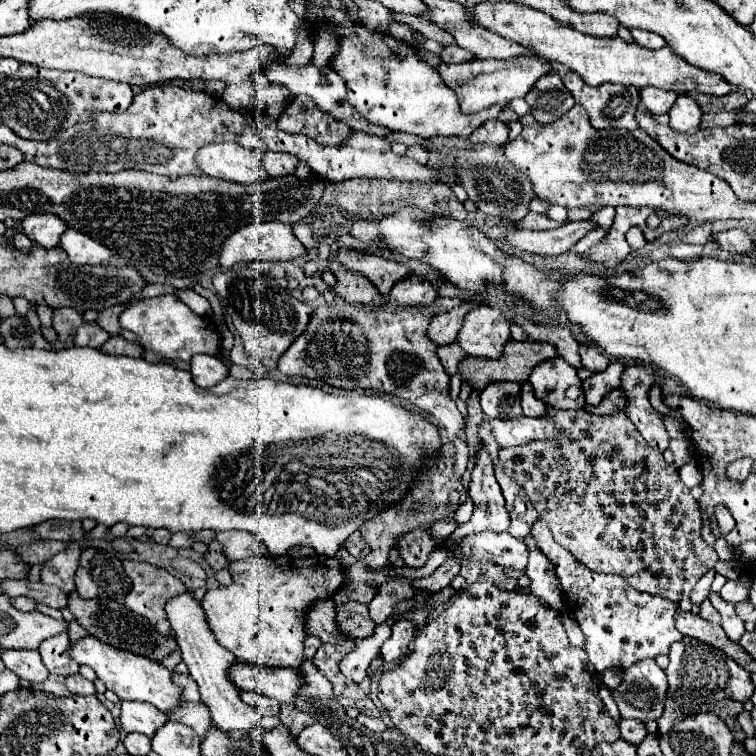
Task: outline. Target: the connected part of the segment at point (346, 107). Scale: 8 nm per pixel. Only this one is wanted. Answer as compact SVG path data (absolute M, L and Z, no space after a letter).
M270 63L268 67L264 67L264 73L266 73L266 77L270 79L270 83L288 87L288 91L290 91L292 95L308 95L322 111L326 111L328 115L332 115L332 117L338 119L338 121L348 123L354 131L362 131L362 133L366 133L366 135L380 135L380 137L386 137L386 135L392 133L392 131L386 129L386 127L368 123L368 121L348 103L344 79L338 77L338 73L336 73L334 69L330 69L330 67L312 67L312 65L292 67L292 65L284 65L284 63Z

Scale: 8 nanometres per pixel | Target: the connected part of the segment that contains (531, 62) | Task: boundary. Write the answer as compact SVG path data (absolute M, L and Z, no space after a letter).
M514 57L514 59L502 59L502 61L474 59L470 63L460 63L460 65L442 63L438 67L438 71L440 71L444 83L458 95L460 111L474 115L496 103L508 105L512 99L524 97L532 89L532 85L538 81L538 77L550 73L552 67L548 67L548 61L544 61L540 57L536 57L536 59L534 57Z

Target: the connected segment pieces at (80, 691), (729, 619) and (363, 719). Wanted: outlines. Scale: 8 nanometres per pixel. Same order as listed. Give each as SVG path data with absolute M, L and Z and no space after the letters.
M80 673L78 675L70 675L64 679L68 691L72 695L96 695L96 689L94 689L94 683L84 679Z
M710 593L708 599L712 601L714 609L722 615L722 627L724 627L726 635L728 635L732 641L740 641L740 637L744 635L744 623L742 623L742 619L736 615L734 605L728 605L724 599L720 599L718 593Z
M360 713L357 720L364 725L366 728L374 732L382 732L387 729L385 723L382 721L381 717L371 718L363 713Z

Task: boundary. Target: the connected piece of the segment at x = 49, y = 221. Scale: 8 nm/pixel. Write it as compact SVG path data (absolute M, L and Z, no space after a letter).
M52 213L44 215L28 215L28 219L20 221L22 233L36 245L44 249L54 249L60 245L60 235L68 229L62 219Z

